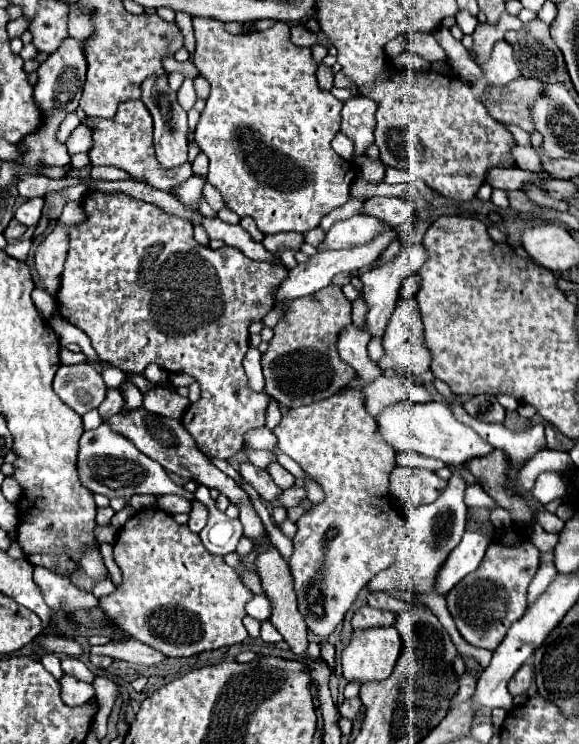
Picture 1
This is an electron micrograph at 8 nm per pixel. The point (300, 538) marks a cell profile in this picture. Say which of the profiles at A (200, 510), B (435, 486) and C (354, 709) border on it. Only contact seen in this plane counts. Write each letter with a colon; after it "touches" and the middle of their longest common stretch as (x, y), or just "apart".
A: apart
B: touches (389, 481)
C: apart

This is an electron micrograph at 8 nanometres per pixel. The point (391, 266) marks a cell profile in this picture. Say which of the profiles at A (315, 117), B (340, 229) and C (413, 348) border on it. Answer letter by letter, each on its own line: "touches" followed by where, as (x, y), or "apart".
A: apart
B: apart
C: touches (389, 318)

